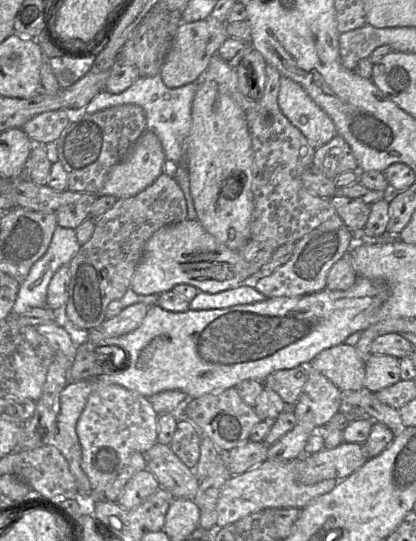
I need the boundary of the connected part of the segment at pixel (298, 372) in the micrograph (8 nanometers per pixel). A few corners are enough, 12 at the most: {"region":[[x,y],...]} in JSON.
{"region":[[299,365],[269,375],[263,386],[287,406],[298,401],[308,379]]}

